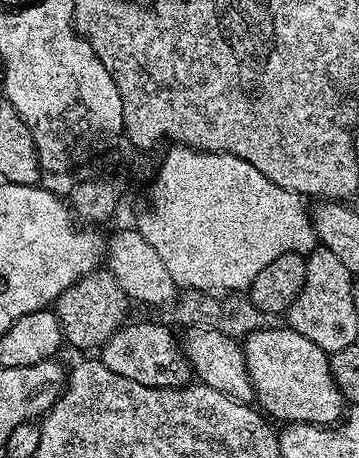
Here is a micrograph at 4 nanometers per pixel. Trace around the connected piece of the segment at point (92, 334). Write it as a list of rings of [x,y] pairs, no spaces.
[[[99,268],[94,274],[86,274],[65,292],[61,292],[57,303],[57,313],[63,325],[66,345],[87,350],[83,352],[98,351],[116,332],[123,329],[128,321],[127,305],[127,294],[106,269]]]

